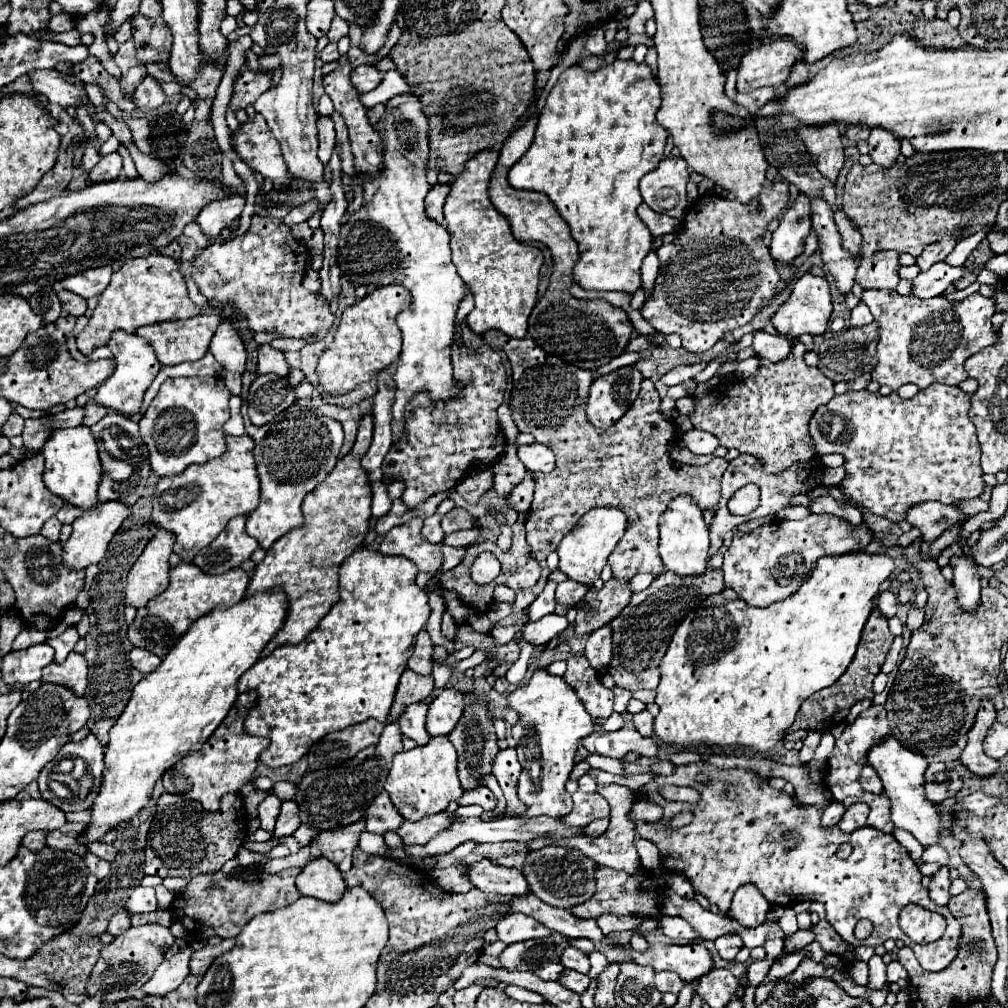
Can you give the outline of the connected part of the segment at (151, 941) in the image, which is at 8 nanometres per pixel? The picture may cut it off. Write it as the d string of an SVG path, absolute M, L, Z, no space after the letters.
M145 924L139 928L129 928L125 934L117 936L111 944L107 944L101 950L101 956L87 982L87 994L91 998L101 998L105 994L141 988L157 970L157 966L163 962L165 950L171 948L173 942L175 936L167 926L161 924Z

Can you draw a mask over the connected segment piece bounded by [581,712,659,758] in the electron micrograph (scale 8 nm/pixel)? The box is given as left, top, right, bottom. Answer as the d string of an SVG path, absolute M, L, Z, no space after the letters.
M625 712L623 714L627 726L617 730L617 732L591 732L589 736L585 736L581 740L581 744L591 752L591 754L601 754L601 756L609 756L609 758L623 758L629 752L637 752L641 756L649 756L655 758L659 754L659 742L651 738L643 738L633 722L631 722L631 714Z

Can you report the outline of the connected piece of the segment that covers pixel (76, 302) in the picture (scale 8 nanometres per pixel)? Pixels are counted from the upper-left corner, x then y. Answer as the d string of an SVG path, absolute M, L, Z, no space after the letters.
M61 290L57 296L59 296L59 300L63 304L63 310L67 314L71 314L75 318L79 318L79 316L85 314L85 310L87 310L87 300L85 298L81 298L77 294L71 294L69 290Z

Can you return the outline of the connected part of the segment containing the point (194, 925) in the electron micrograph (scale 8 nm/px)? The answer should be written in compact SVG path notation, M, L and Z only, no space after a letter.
M247 868L243 874L223 874L219 870L217 874L195 876L171 904L171 916L177 916L191 936L235 938L257 914L289 906L301 896L295 888L299 872L301 868L289 868L277 874L261 874L261 880L257 868Z

